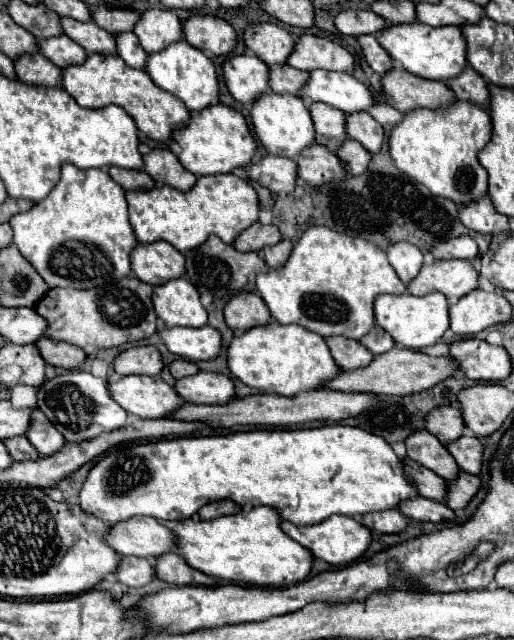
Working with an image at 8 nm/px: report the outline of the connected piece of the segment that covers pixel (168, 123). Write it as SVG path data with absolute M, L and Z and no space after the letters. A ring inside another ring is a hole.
M92 53L80 65L68 65L62 69L62 87L72 95L80 107L100 109L106 105L122 107L136 123L136 127L154 141L168 141L176 127L188 123L190 113L176 95L156 87L146 71L128 67L118 55Z

